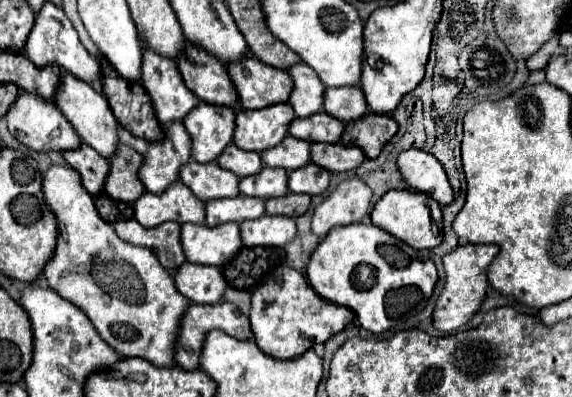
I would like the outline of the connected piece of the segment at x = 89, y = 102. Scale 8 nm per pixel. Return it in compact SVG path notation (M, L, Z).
M64 74L62 76L62 92L58 92L58 104L62 114L68 118L68 122L74 126L76 134L82 138L84 144L94 148L100 156L112 158L118 150L118 120L114 118L108 100L98 94L90 84L82 84L80 80L74 80L74 76Z

